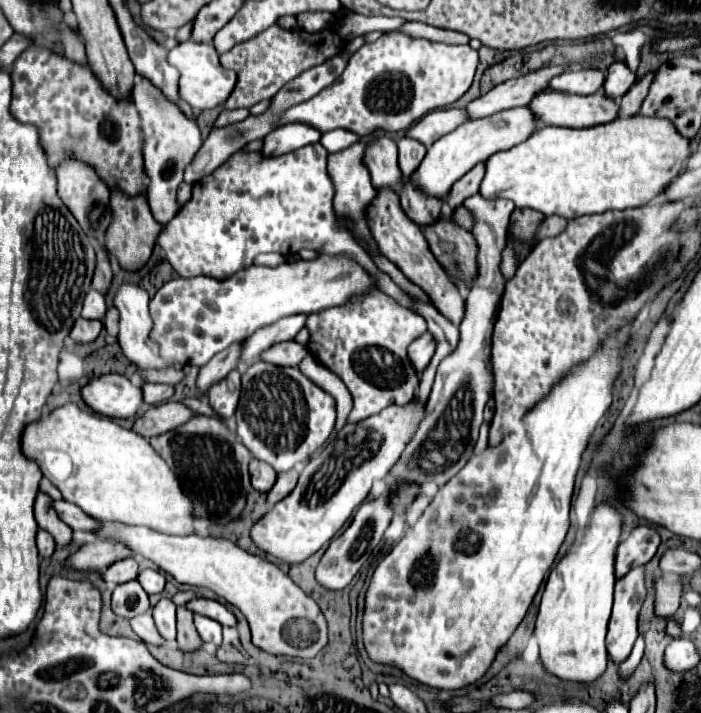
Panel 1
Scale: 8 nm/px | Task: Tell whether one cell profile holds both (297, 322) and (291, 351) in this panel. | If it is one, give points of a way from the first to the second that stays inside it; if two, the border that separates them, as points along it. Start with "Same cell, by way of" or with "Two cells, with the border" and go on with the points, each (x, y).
Two cells, with the border (258, 359), (258, 357), (261, 355), (261, 352), (264, 352), (267, 348), (269, 348), (269, 346), (277, 344), (277, 342), (291, 341), (295, 339)

